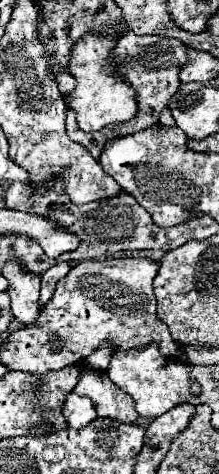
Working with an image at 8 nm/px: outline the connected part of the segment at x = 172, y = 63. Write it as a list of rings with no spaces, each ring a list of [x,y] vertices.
[[[128,30],[128,34],[124,34],[116,48],[112,50],[112,58],[114,58],[114,68],[118,72],[118,76],[136,90],[136,102],[138,102],[138,112],[132,120],[106,128],[104,132],[94,132],[94,134],[86,134],[78,128],[76,122],[76,114],[74,110],[66,110],[66,130],[70,140],[82,144],[88,148],[88,152],[98,160],[100,158],[100,150],[104,148],[106,140],[112,140],[116,136],[126,136],[126,134],[134,134],[136,130],[144,130],[150,128],[152,124],[158,122],[160,112],[166,108],[168,98],[180,88],[180,70],[188,60],[188,48],[174,38],[164,38],[164,36],[136,36]]]

